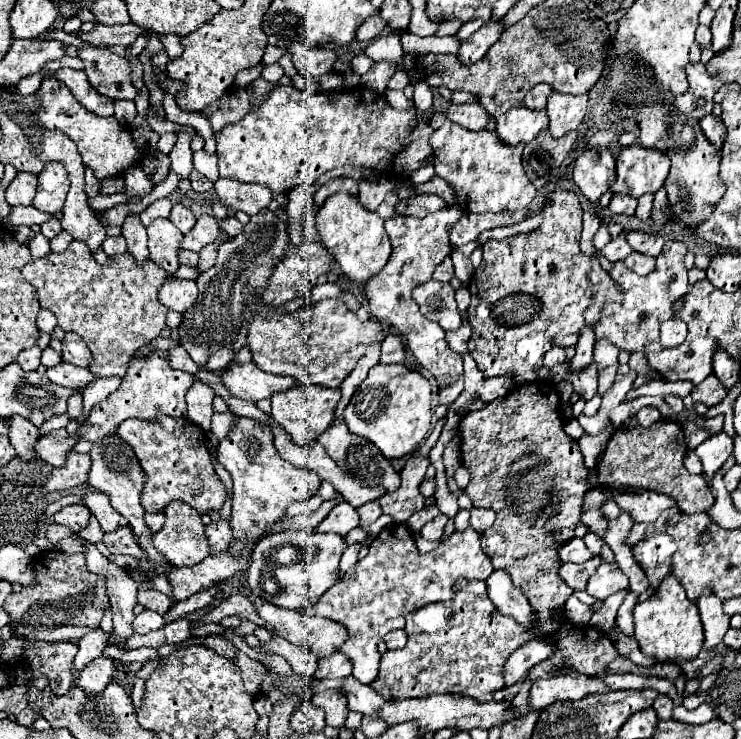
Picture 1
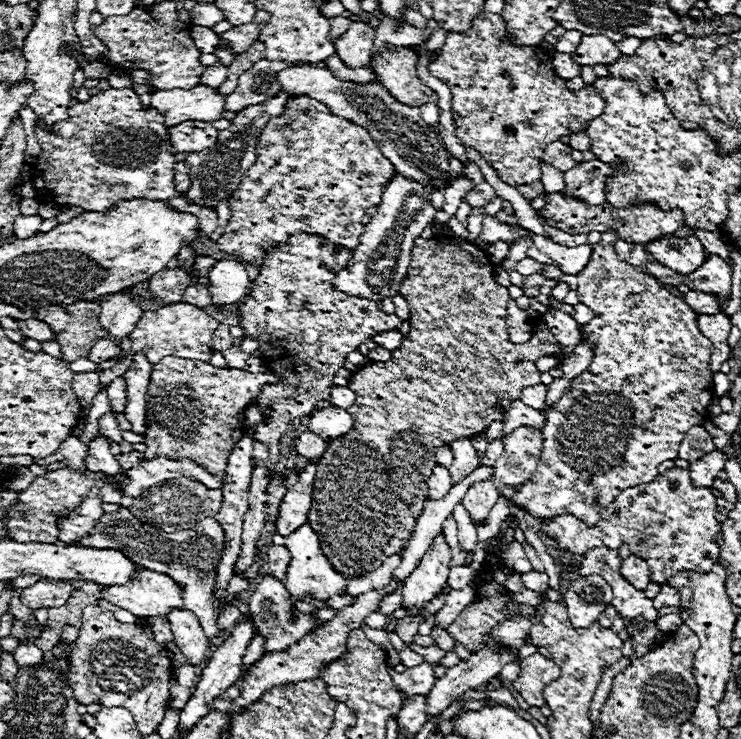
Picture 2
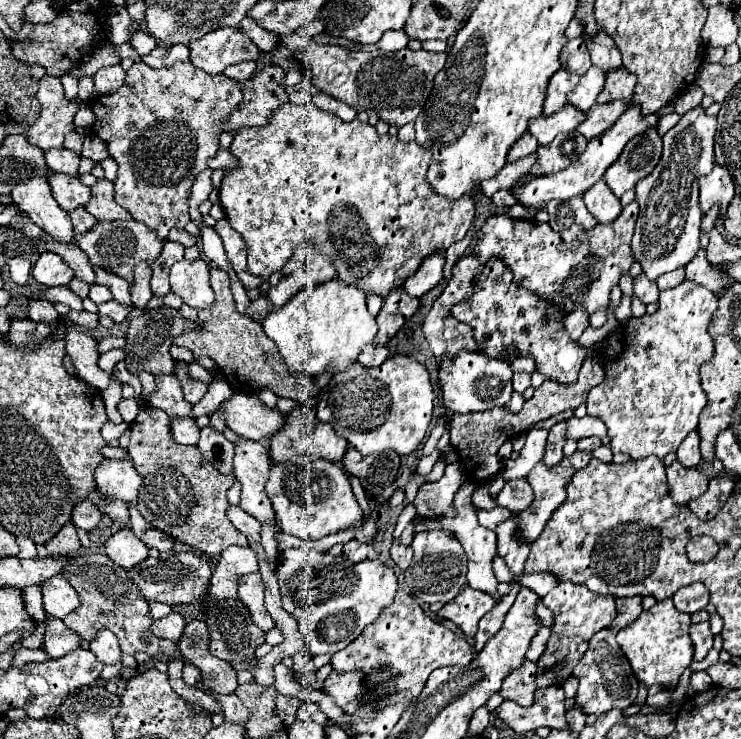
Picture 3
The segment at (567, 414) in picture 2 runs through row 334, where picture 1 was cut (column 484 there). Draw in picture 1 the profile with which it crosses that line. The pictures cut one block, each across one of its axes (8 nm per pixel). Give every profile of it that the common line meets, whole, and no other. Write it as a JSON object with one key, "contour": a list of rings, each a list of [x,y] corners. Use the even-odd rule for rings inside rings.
{"contour":[[[458,578],[454,584],[454,592],[454,600],[434,602],[410,614],[410,622],[406,620],[408,644],[394,654],[382,656],[376,682],[372,682],[372,688],[382,698],[426,698],[432,694],[460,694],[484,704],[494,698],[496,690],[504,688],[504,662],[514,650],[518,650],[520,646],[524,646],[524,642],[530,640],[530,632],[524,630],[524,626],[516,624],[514,618],[502,616],[496,606],[492,606],[486,584],[482,580]]]}

